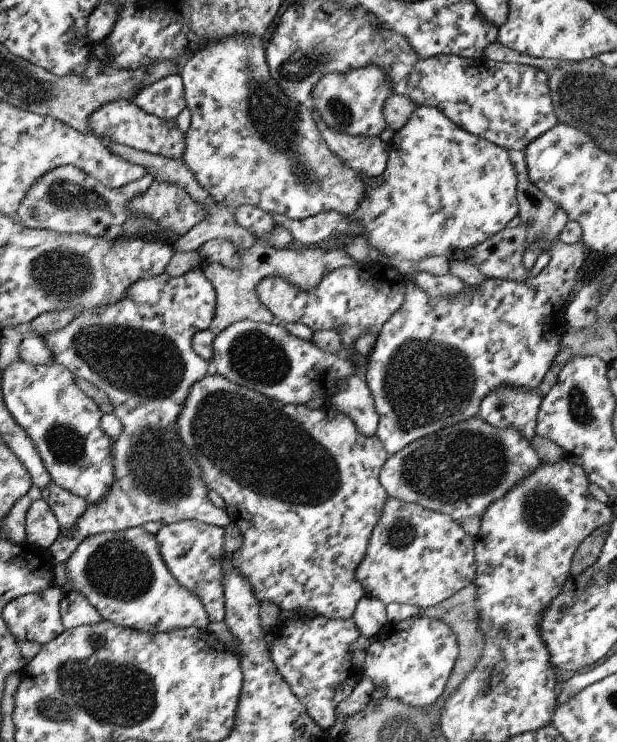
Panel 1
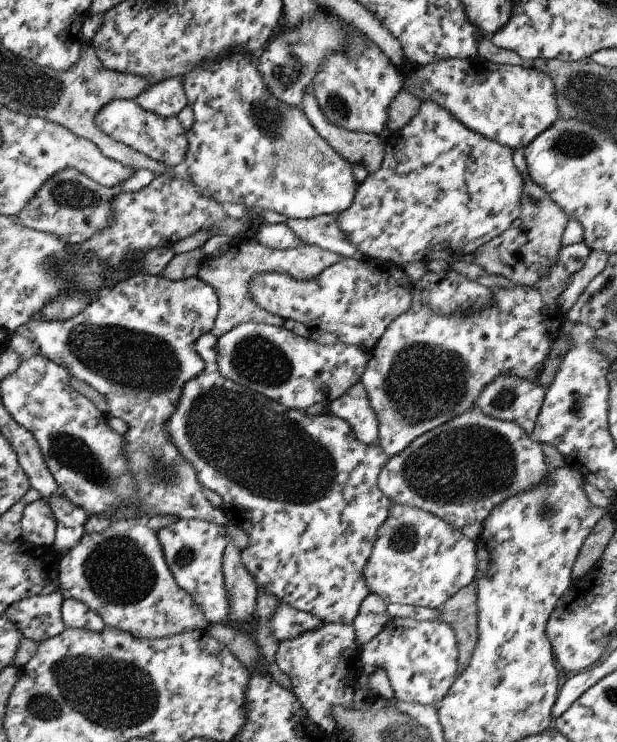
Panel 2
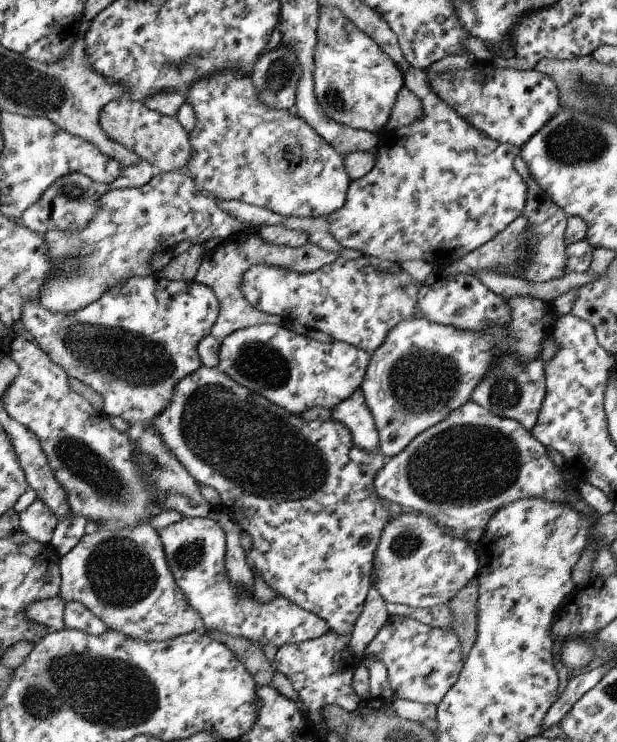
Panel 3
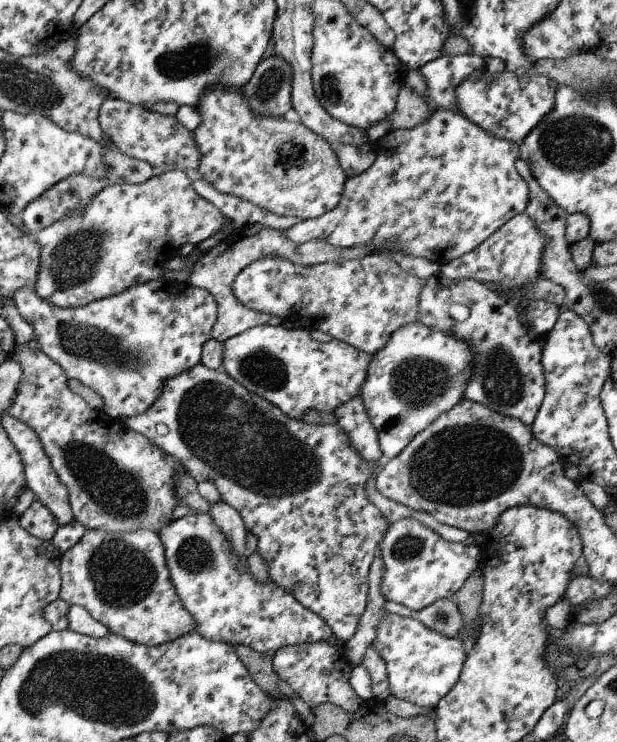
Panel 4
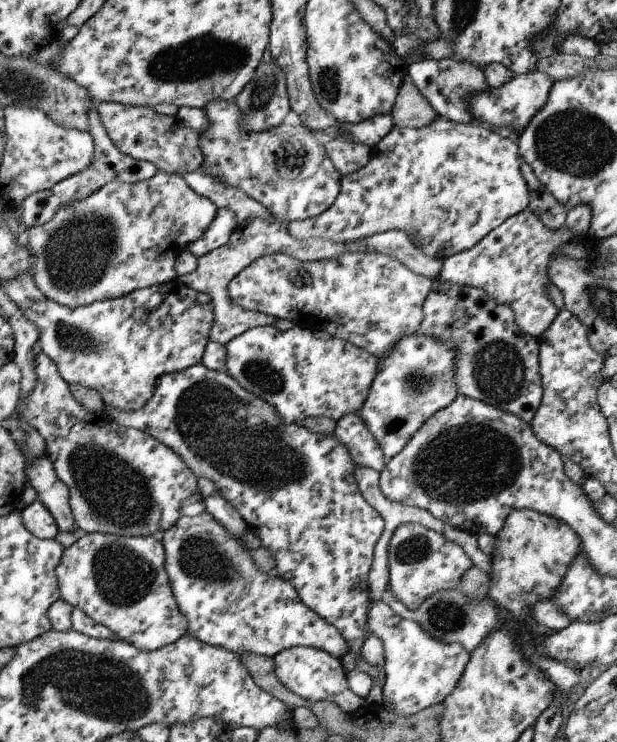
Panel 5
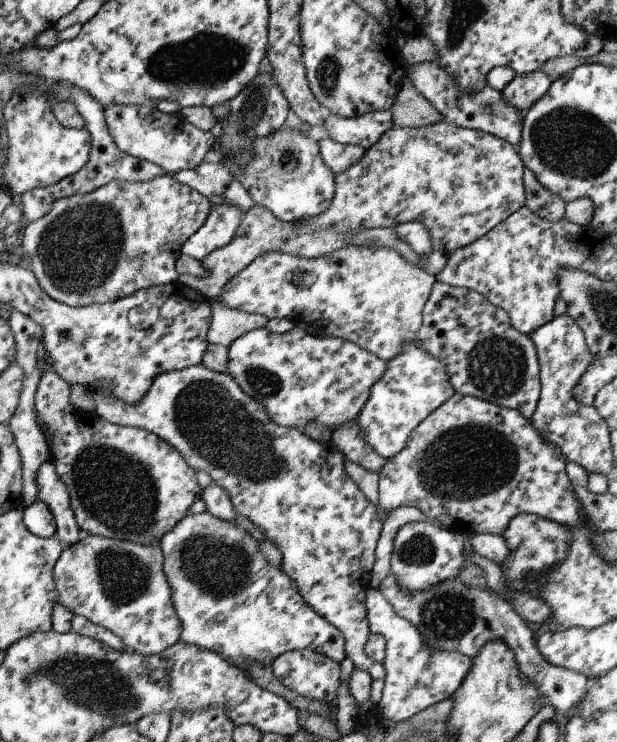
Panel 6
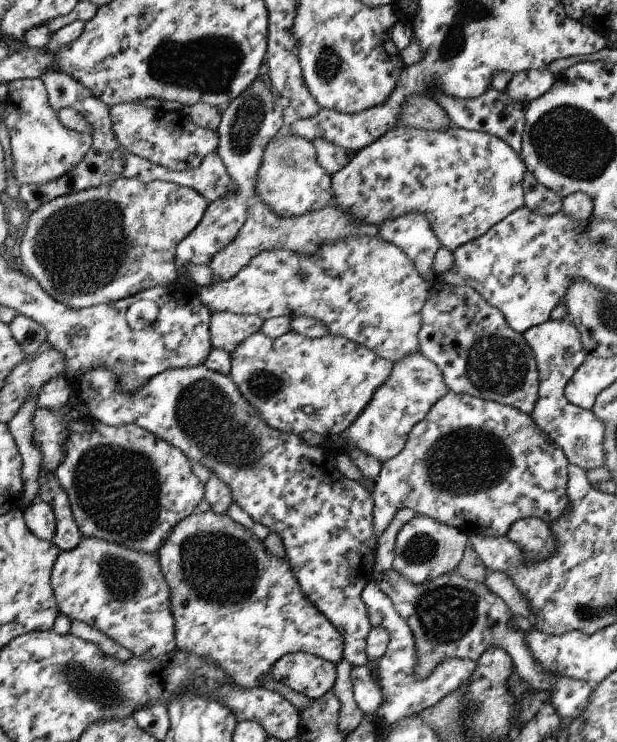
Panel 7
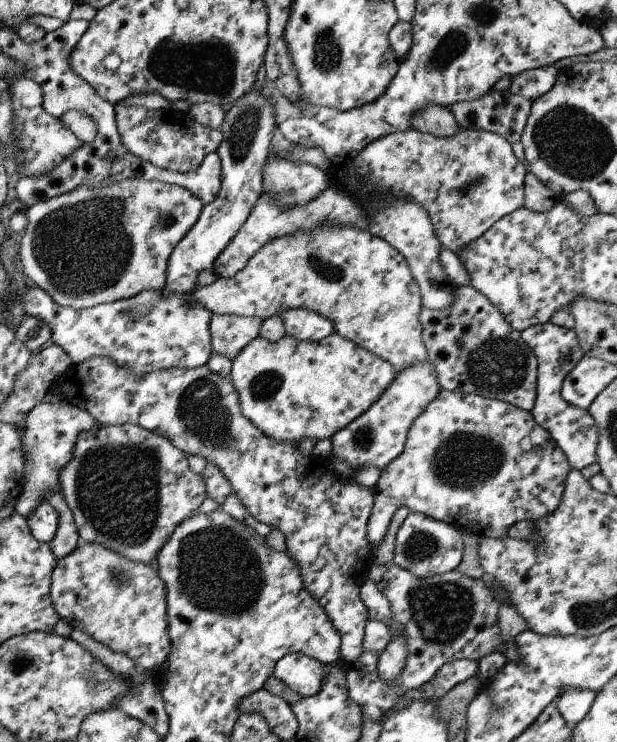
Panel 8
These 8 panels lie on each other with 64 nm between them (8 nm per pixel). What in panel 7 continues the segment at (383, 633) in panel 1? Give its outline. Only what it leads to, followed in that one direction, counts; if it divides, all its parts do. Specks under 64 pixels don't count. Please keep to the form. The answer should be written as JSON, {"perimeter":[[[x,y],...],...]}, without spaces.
{"perimeter":[[[375,579],[363,587],[360,597],[365,605],[370,626],[381,627],[388,634],[385,652],[377,660],[377,682],[382,692],[382,703],[377,707],[374,716],[377,721],[391,725],[411,715],[417,715],[420,710],[433,706],[446,694],[467,682],[476,662],[460,658],[440,660],[425,678],[417,678],[414,675],[414,668],[418,656],[408,624],[395,612],[391,601],[377,588]]]}

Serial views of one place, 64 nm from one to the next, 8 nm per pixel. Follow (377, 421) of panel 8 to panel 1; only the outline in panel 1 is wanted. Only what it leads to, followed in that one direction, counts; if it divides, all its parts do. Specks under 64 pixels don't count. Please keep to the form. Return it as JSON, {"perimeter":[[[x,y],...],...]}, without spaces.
{"perimeter":[[[555,240],[555,246],[551,246],[549,249],[550,260],[548,264],[535,277],[530,279],[525,278],[525,280],[521,279],[520,281],[486,278],[480,283],[470,285],[470,287],[448,297],[442,297],[441,295],[434,297],[427,296],[426,292],[423,292],[411,279],[407,278],[404,286],[403,302],[381,325],[379,332],[376,334],[376,341],[367,355],[368,363],[366,364],[366,373],[364,374],[366,385],[374,400],[374,409],[378,414],[378,425],[376,426],[375,435],[381,441],[388,455],[401,450],[406,444],[422,436],[434,433],[443,427],[466,421],[471,417],[476,417],[482,398],[485,398],[487,393],[499,387],[513,387],[522,391],[538,388],[538,384],[541,382],[547,369],[551,366],[553,358],[558,353],[561,335],[567,329],[567,324],[563,321],[566,306],[576,284],[576,274],[579,268],[583,266],[588,251],[588,248],[580,240],[570,245]]]}

